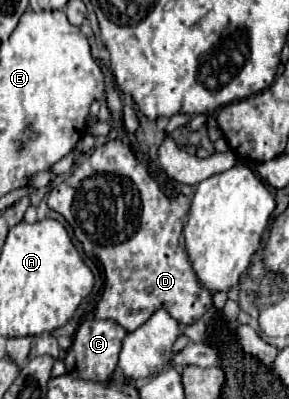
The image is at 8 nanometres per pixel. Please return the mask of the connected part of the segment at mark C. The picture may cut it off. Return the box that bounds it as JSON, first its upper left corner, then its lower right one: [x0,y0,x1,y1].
[63,315,125,381]

